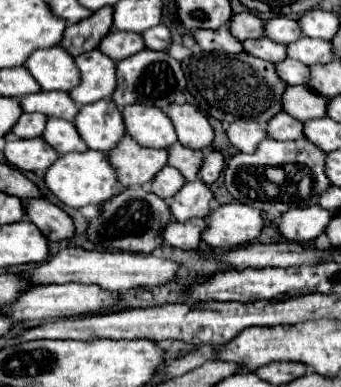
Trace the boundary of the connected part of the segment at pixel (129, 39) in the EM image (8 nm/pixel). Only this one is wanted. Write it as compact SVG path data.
M110 31L108 37L102 39L100 49L114 61L122 61L126 57L132 57L134 53L142 51L144 39L140 33L130 33L130 31Z

